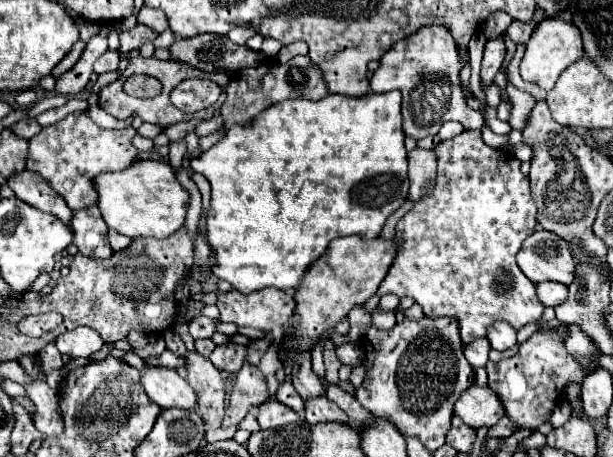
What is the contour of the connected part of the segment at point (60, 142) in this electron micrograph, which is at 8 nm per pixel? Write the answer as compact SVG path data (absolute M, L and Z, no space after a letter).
M76 111L66 115L62 121L44 127L38 135L28 141L26 169L38 173L50 187L66 201L72 211L82 211L98 205L98 191L94 187L94 177L104 171L122 171L130 167L138 155L130 139L136 135L132 127L112 131L98 127L86 111Z

